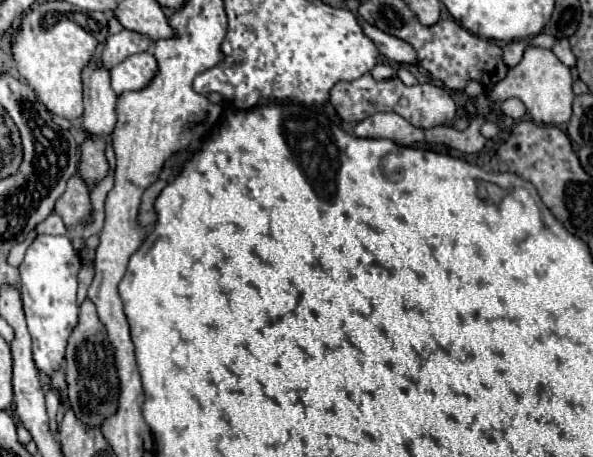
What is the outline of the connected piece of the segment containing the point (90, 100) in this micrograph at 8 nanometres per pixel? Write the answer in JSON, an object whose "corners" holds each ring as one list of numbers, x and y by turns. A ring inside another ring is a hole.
{"corners":[[91,61,85,71,83,71,83,89,85,89,85,113,83,113,83,127,89,135,111,135,117,123,117,113,115,113,115,103,117,95,111,89,109,83,109,71,101,67,101,61,95,63]]}

